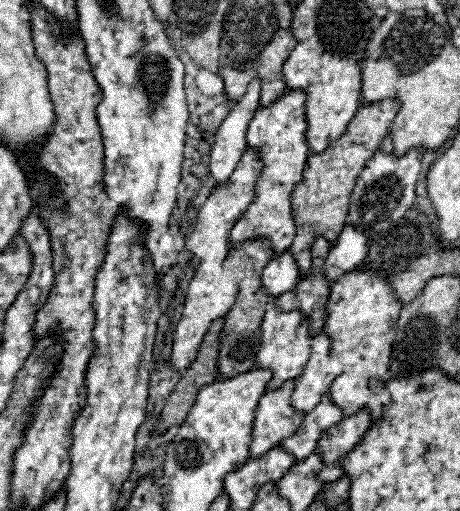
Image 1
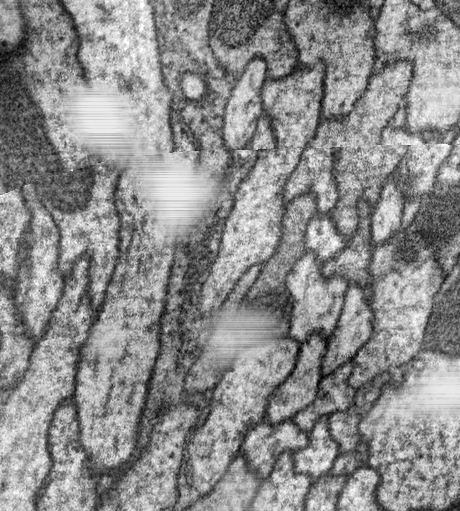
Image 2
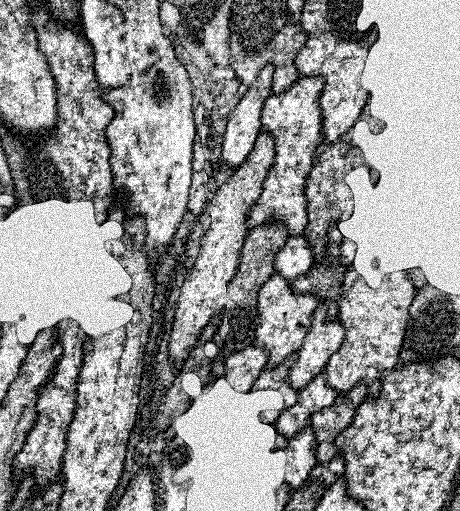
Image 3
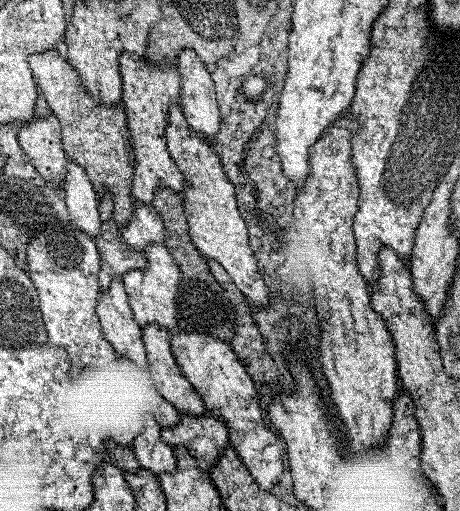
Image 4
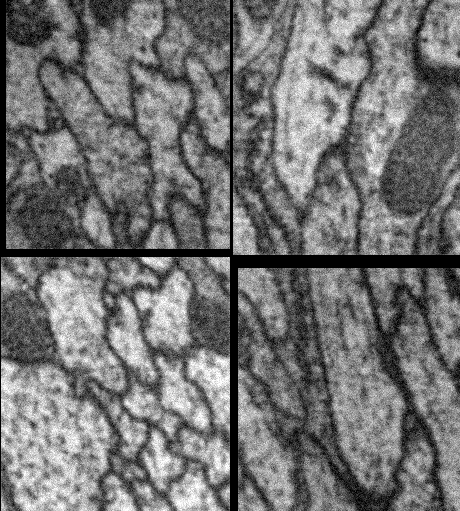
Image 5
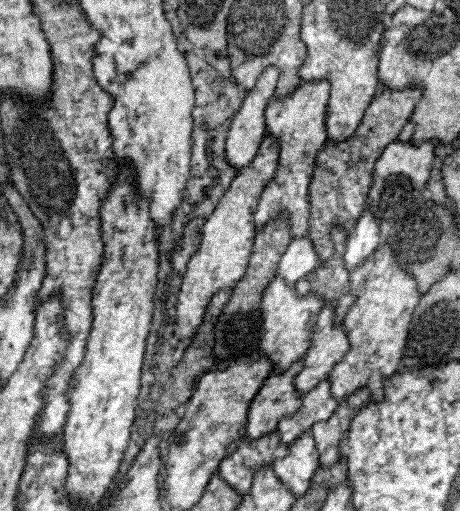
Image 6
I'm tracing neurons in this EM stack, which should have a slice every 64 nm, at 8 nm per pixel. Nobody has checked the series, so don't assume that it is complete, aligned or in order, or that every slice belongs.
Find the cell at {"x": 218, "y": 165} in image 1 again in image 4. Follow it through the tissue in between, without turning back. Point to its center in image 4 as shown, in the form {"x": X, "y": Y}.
{"x": 196, "y": 98}

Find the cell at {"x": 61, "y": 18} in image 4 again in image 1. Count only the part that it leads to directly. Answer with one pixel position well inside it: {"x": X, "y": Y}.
{"x": 411, "y": 56}

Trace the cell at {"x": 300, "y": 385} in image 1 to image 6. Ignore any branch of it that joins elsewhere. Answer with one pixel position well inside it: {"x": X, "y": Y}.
{"x": 331, "y": 343}

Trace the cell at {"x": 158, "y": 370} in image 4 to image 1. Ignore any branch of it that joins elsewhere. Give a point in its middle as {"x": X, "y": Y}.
{"x": 275, "y": 420}

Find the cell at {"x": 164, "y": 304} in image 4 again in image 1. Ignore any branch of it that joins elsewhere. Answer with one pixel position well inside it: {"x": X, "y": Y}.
{"x": 286, "y": 346}

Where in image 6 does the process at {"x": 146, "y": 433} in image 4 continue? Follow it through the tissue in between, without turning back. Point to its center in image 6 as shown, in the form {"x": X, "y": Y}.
{"x": 295, "y": 471}

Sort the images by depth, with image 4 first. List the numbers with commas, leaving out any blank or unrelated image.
4, 2, 5, 6, 3, 1

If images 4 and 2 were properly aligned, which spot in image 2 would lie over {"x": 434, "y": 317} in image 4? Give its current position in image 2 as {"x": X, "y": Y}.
{"x": 39, "y": 316}

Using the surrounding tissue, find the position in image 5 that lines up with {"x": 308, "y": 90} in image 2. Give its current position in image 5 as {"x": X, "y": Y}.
{"x": 142, "y": 82}

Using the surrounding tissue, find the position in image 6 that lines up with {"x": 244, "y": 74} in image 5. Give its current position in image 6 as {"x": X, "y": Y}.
{"x": 217, "y": 75}

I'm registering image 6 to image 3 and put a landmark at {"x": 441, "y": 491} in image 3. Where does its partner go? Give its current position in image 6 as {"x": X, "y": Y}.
{"x": 440, "y": 503}

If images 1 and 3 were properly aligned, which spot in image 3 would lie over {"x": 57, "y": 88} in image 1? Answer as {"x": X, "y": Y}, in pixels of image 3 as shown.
{"x": 65, "y": 106}

